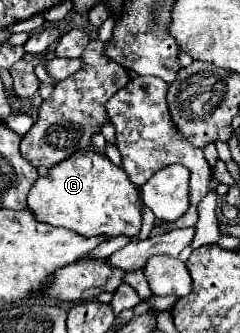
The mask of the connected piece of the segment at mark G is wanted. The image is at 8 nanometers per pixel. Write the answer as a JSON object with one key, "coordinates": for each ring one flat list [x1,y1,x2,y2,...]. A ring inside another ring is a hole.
{"coordinates":[[77,152,63,162,55,164,47,176,37,178,33,184,27,206,41,222,51,226,69,228,81,236,137,236,141,230,143,200,139,188,129,180,121,166,115,166,105,154]]}

